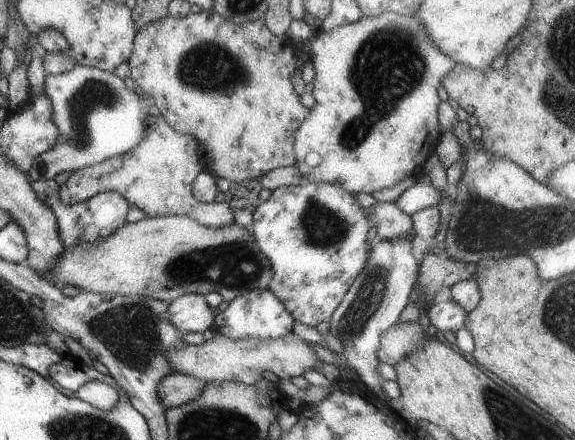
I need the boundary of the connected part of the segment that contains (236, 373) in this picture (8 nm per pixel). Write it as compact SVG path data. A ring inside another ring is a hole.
M294 333L275 339L245 338L234 340L217 334L214 340L201 345L186 345L169 353L172 373L184 373L195 376L205 383L216 381L236 381L247 385L256 384L262 379L265 370L271 370L280 379L290 380L292 377L303 376L304 372L315 370L316 364L322 361L316 351Z

